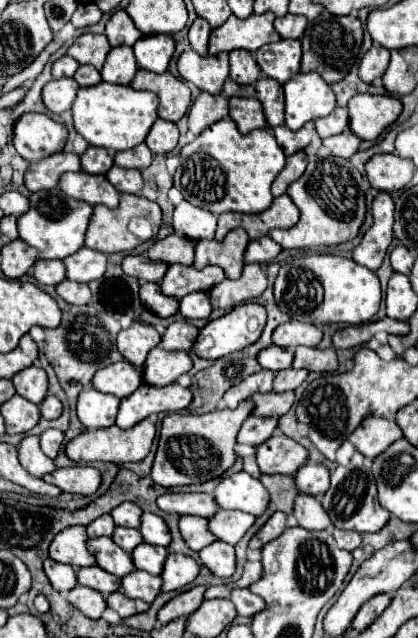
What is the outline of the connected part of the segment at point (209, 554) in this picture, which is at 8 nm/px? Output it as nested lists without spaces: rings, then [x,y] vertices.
[[[215,541],[199,551],[199,559],[217,577],[231,577],[235,573],[235,549],[223,541]]]

